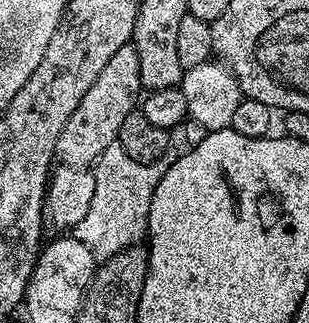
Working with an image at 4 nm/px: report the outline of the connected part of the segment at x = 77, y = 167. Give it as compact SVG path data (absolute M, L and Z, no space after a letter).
M128 43L121 47L105 63L101 75L97 75L97 83L85 91L85 99L77 103L77 111L69 115L69 123L61 127L61 135L57 139L55 157L51 160L51 173L47 177L47 190L43 196L43 224L52 234L59 235L70 230L85 215L89 215L89 203L93 203L93 191L95 190L95 163L107 148L116 144L119 140L119 128L125 123L125 115L129 115L141 101L141 62L137 59L135 46Z

